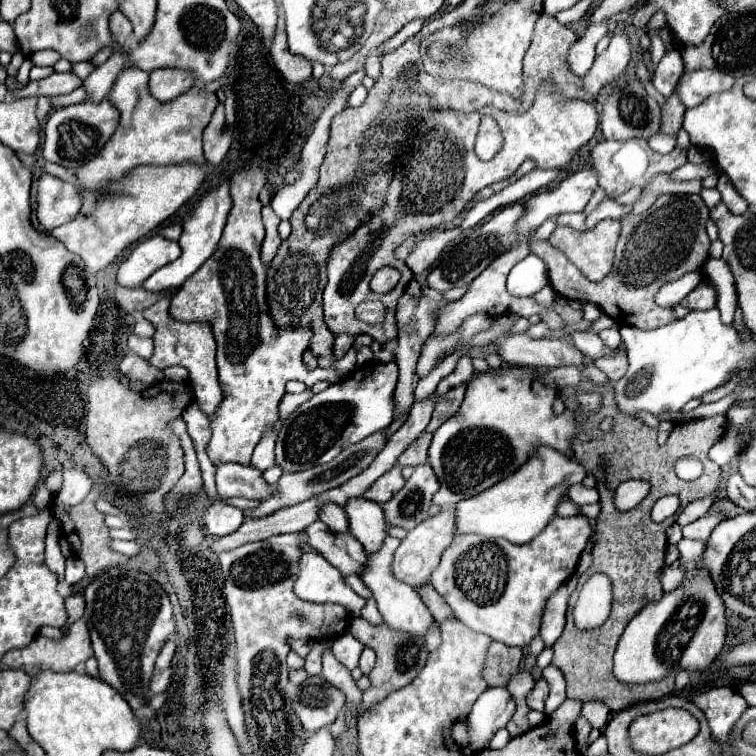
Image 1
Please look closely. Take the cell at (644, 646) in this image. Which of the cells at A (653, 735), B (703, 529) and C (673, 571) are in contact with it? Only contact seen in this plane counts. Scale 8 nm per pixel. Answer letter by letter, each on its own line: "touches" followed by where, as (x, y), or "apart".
A: apart
B: touches (695, 539)
C: touches (683, 581)

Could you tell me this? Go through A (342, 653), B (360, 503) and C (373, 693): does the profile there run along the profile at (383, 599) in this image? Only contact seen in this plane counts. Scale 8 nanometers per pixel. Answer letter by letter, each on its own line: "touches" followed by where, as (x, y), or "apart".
A: apart
B: touches (378, 548)
C: touches (402, 630)

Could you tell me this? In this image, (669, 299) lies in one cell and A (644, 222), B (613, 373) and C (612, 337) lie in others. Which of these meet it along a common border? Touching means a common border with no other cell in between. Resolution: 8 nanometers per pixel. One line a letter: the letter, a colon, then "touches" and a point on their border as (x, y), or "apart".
A: touches (668, 282)
B: apart
C: apart

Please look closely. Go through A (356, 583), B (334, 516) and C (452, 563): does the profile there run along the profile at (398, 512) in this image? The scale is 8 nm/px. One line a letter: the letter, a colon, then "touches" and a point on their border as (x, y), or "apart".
A: apart
B: apart
C: apart

